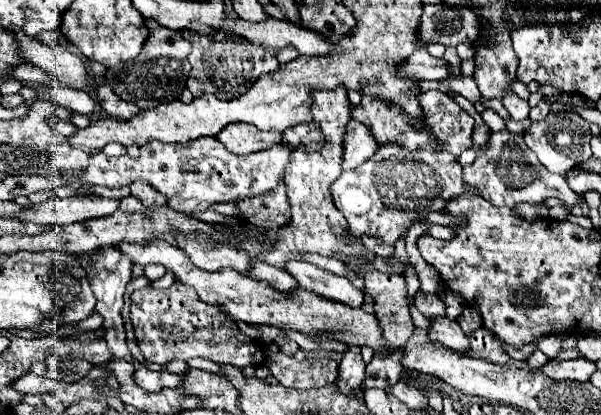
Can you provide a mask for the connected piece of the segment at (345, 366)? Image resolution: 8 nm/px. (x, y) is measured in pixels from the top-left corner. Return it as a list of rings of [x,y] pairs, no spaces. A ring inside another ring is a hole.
[[[349,348],[341,360],[339,366],[339,388],[345,394],[351,394],[355,388],[361,386],[363,378],[365,378],[365,362],[361,358],[361,348]]]

